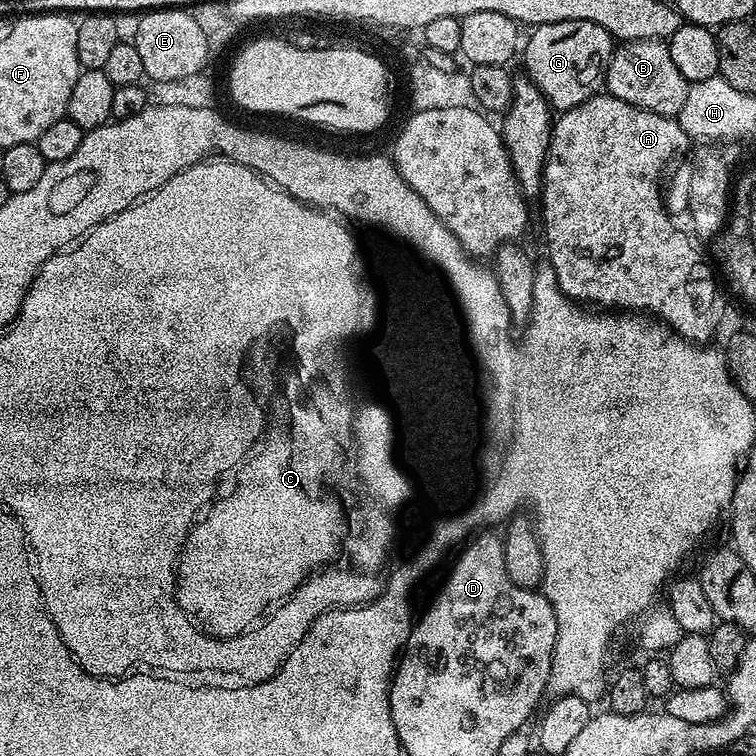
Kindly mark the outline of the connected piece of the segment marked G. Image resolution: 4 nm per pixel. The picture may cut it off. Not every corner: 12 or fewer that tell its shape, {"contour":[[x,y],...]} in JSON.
{"contour":[[581,20],[537,24],[525,73],[562,113],[601,87],[613,36]]}

